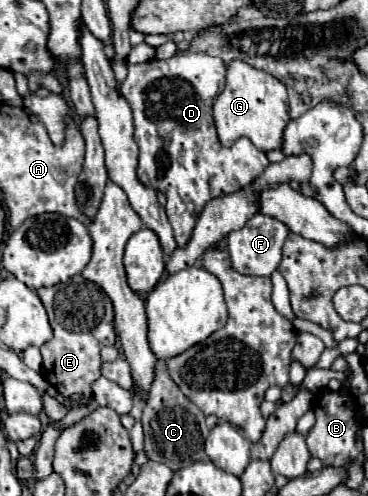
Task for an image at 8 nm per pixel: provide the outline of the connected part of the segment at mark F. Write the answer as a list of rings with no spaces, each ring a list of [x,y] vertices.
[[[264,213],[252,215],[242,229],[232,231],[228,235],[228,253],[232,257],[234,269],[244,273],[244,275],[260,275],[260,277],[272,275],[272,271],[276,271],[278,265],[280,265],[282,247],[284,247],[284,241],[286,241],[288,233],[290,231],[282,221],[278,221],[274,217],[268,217]]]

